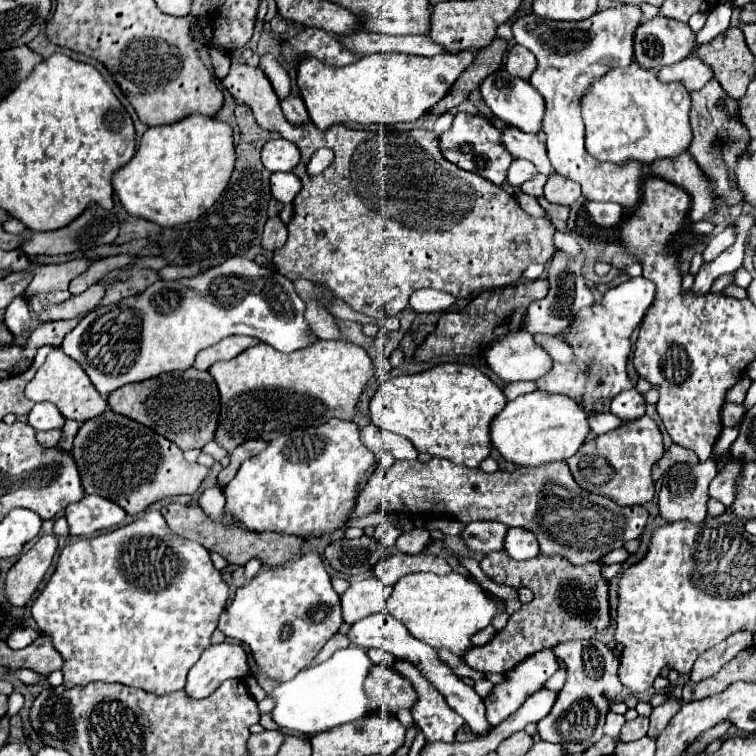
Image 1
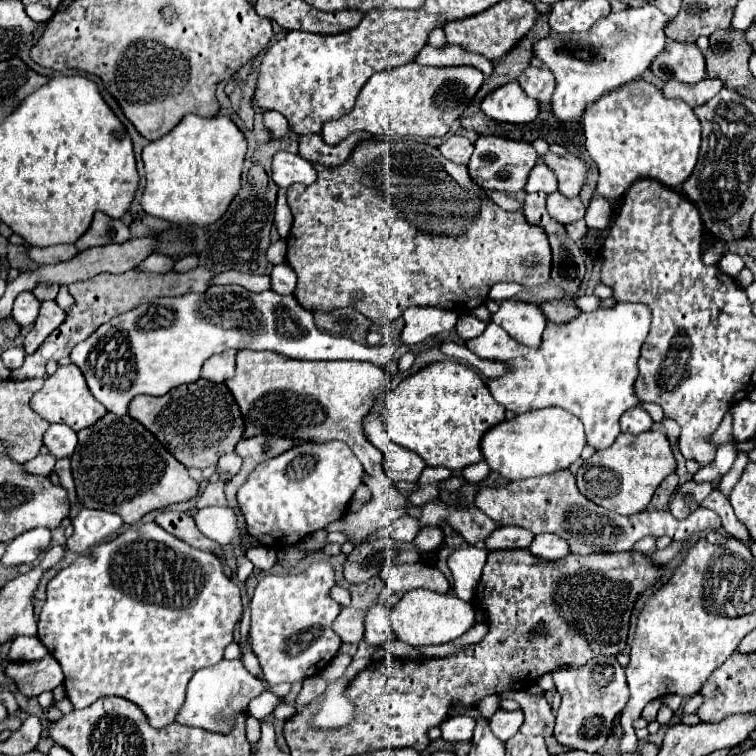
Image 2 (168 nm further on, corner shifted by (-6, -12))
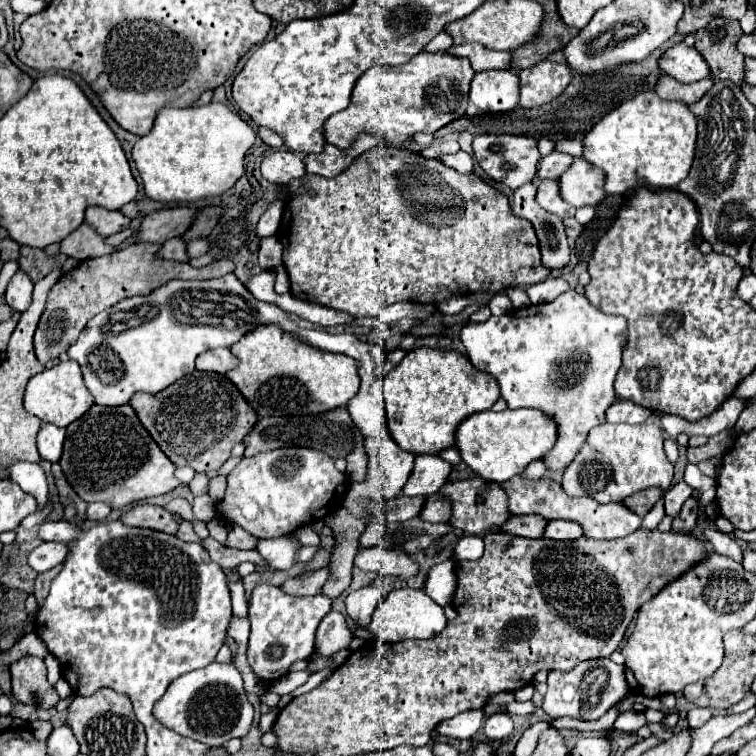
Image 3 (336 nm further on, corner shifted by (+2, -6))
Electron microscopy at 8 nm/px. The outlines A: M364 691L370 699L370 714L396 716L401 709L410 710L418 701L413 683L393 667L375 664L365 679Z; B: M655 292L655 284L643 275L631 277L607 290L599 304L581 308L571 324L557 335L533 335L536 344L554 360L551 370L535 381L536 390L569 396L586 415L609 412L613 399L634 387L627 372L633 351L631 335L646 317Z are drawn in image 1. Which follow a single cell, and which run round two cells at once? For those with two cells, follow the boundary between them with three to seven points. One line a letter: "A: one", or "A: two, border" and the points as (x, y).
A: one
B: two, border (555, 336), (570, 348), (572, 358), (569, 362), (554, 361)

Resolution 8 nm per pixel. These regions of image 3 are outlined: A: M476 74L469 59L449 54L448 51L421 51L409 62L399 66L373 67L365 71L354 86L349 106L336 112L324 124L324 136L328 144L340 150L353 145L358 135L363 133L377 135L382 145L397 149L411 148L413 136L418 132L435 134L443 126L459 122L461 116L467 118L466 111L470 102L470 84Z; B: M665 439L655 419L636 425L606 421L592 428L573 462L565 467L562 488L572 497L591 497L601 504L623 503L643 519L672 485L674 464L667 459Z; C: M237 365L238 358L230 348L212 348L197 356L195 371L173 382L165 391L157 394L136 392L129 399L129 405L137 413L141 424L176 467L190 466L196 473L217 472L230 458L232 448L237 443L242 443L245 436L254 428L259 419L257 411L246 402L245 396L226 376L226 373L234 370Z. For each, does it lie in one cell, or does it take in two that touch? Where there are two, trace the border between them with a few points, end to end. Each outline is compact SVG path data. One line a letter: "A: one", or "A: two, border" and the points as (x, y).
A: one
B: two, border (661, 492), (655, 486), (646, 487), (632, 493), (621, 502)
C: two, border (195, 369), (214, 371), (225, 375)

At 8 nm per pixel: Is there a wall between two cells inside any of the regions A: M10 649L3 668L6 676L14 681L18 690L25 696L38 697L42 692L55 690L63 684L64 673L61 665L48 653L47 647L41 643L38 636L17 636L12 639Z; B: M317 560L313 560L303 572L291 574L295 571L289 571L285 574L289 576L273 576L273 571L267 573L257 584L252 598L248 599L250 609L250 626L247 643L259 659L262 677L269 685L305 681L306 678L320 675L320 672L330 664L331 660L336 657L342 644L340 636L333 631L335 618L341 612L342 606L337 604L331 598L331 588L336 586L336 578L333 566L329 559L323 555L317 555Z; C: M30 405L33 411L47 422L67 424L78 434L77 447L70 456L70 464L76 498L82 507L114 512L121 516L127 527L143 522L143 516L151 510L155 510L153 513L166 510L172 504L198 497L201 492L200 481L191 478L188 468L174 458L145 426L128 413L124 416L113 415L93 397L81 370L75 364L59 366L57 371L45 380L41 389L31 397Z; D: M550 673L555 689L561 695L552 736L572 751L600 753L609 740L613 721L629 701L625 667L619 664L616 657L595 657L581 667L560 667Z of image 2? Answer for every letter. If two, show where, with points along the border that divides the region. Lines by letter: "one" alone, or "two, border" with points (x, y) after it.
A: two, border (48, 653), (34, 660), (9, 660), (7, 662)
B: one
C: two, border (108, 411), (90, 426), (79, 429), (76, 432)
D: one

